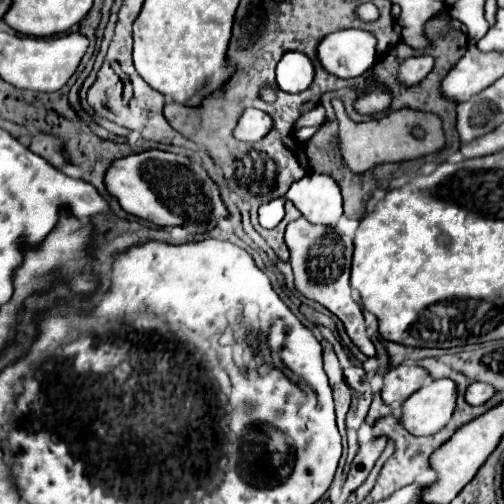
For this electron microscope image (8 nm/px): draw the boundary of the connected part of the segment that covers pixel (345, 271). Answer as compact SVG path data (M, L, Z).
M298 218L286 228L286 244L290 248L290 264L294 270L296 290L310 300L316 300L332 314L336 314L350 340L370 358L376 356L372 340L366 336L366 324L362 308L350 296L350 260L352 260L352 240L338 234L334 228L314 226L306 218Z

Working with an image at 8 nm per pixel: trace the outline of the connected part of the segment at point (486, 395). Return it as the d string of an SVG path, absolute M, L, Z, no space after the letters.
M472 382L466 390L466 402L472 406L482 406L486 400L490 400L496 394L496 390L490 384L484 382Z

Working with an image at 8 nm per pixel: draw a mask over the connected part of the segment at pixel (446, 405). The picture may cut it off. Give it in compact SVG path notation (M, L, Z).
M450 378L432 380L404 402L402 406L404 428L414 436L436 434L452 418L456 398L458 392L454 380Z

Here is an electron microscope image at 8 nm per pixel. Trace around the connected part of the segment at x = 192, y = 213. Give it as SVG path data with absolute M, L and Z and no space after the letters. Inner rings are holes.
M146 150L116 160L106 172L106 188L128 214L162 228L182 226L190 234L206 234L214 230L220 220L228 218L218 184L208 176L204 166L172 152Z

